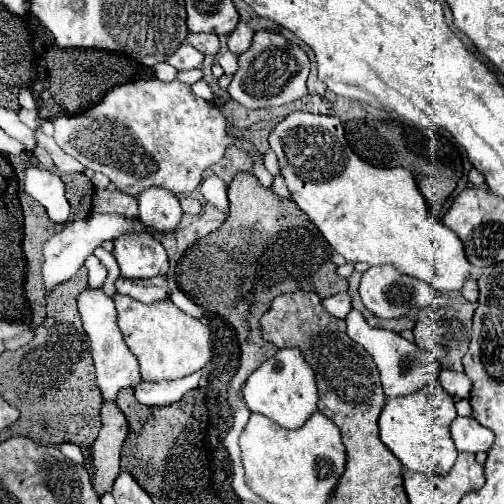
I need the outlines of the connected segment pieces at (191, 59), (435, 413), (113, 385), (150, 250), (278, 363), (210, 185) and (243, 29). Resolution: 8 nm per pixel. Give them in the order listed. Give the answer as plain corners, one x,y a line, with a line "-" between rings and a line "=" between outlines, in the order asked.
182,43
182,47
180,47
180,49
178,49
174,55
170,55
170,57
166,59
166,63
168,63
168,65
172,65
174,69
178,69
178,71
202,69
204,55
202,55
198,49
194,49
192,45
=
432,381
416,393
386,401
378,419
380,439
408,471
444,475
454,467
458,457
458,451
450,435
450,423
454,419
456,407
452,395
448,395
438,381
=
86,287
78,295
78,311
82,315
84,331
88,333
90,347
92,347
92,359
96,365
96,383
102,391
104,401
116,401
116,393
122,387
134,387
134,383
140,383
138,363
134,361
134,355
126,349
122,341
122,333
116,325
116,309
112,299
104,293
102,287
=
118,237
114,243
114,253
118,261
120,275
126,279
148,279
156,275
166,275
168,257
162,243
156,237
=
284,347
276,353
274,359
276,361
272,361
272,357
268,361
264,361
248,377
248,381
244,385
244,399
250,407
250,411
270,417
284,429
298,429
310,417
310,413
316,411
318,393
316,393
314,373
312,373
310,365
306,363
306,359
302,357
298,347
=
210,175
210,177
206,177
202,181
200,193
204,195
204,199
210,205
214,205
218,211
222,211
224,215
228,215
228,183
224,183
216,175
=
240,21
238,27
228,35
228,49
236,55
240,55
242,51
246,51
252,43
252,37
254,37
254,31
250,29
250,25
246,21

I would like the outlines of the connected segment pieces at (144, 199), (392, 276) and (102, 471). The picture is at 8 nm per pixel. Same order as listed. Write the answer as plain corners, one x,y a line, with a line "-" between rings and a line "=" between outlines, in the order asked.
164,187
144,189
138,195
138,205
140,205
138,219
158,229
160,233
174,231
180,223
182,213
178,213
178,197
=
378,265
378,267
370,267
360,281
360,299
364,303
364,307
374,313
380,319
398,319
404,313
408,315
414,309
432,305
436,291
430,289
430,285
424,285
424,281
418,281
414,277
406,277
400,275
392,265
=
116,403
102,405
100,421
102,421
100,435
92,445
94,467
96,467
92,483
98,495
112,489
112,483
120,473
120,451
128,437
128,419

